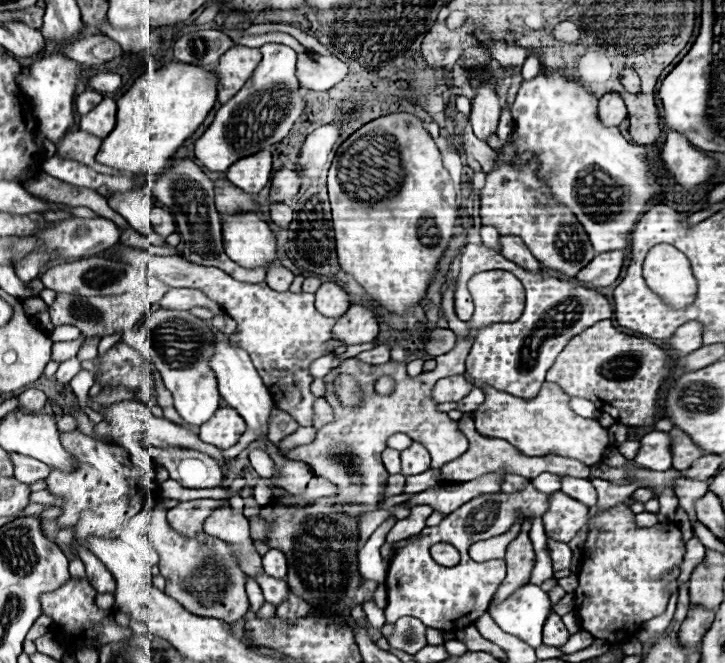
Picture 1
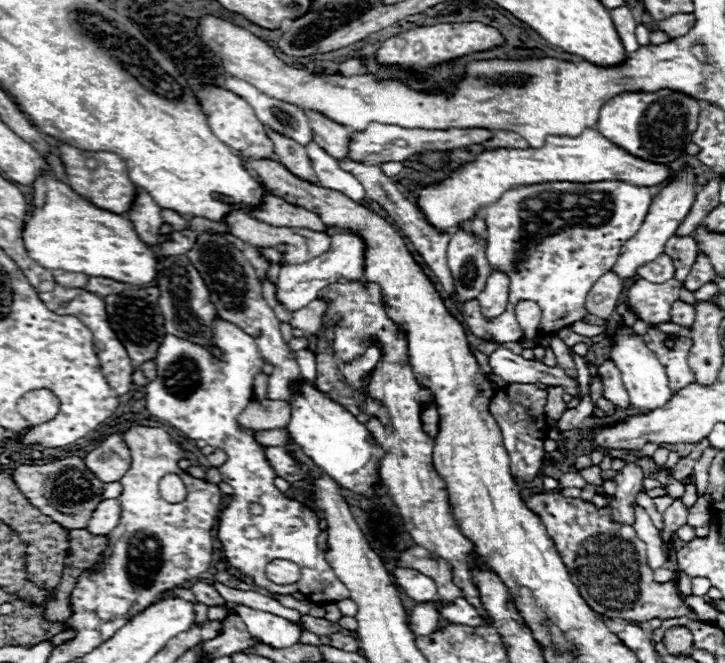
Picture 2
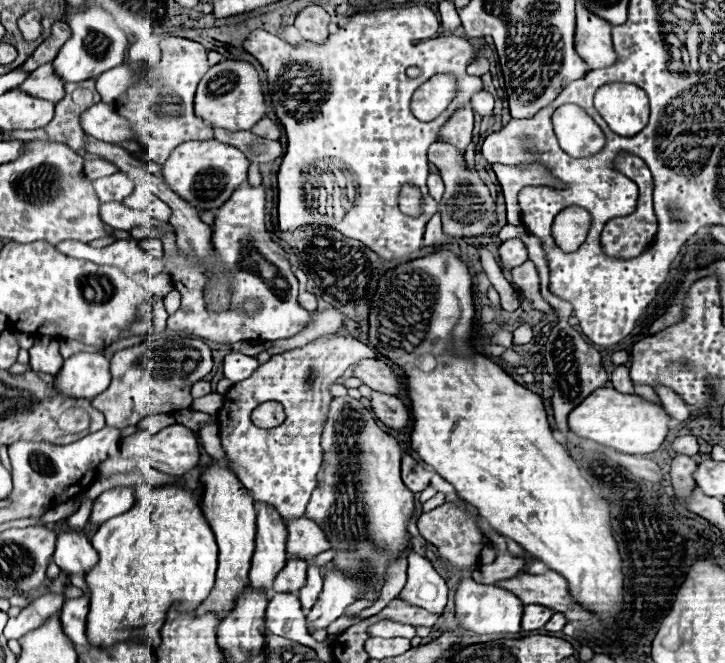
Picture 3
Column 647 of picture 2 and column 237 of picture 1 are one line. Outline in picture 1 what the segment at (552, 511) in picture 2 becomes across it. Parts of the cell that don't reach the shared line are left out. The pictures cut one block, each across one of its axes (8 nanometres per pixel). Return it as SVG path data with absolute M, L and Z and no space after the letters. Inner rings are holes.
M160 504L150 512L148 532L154 540L154 548L160 554L160 574L166 578L166 594L180 602L188 612L196 616L218 618L222 622L240 620L250 600L246 596L246 574L236 560L236 548L216 536L208 536L200 530L194 538L178 534L166 520L166 508Z

